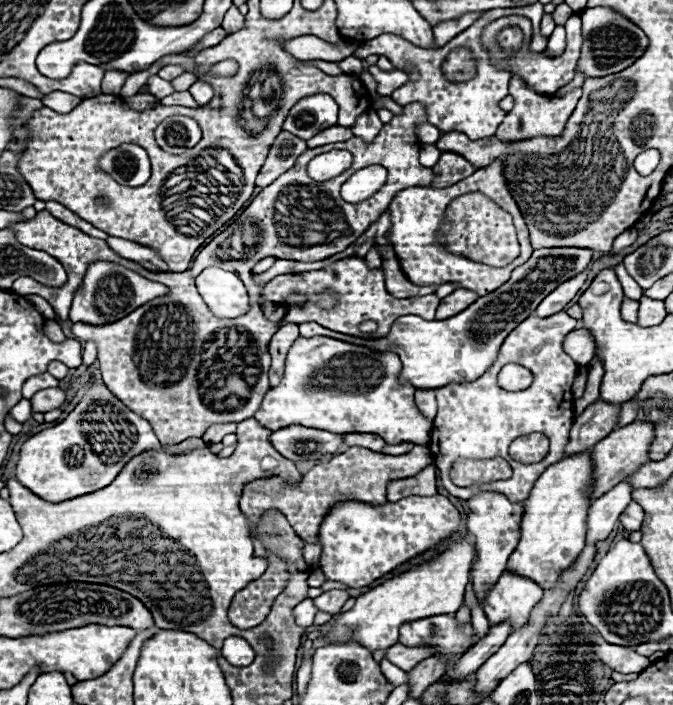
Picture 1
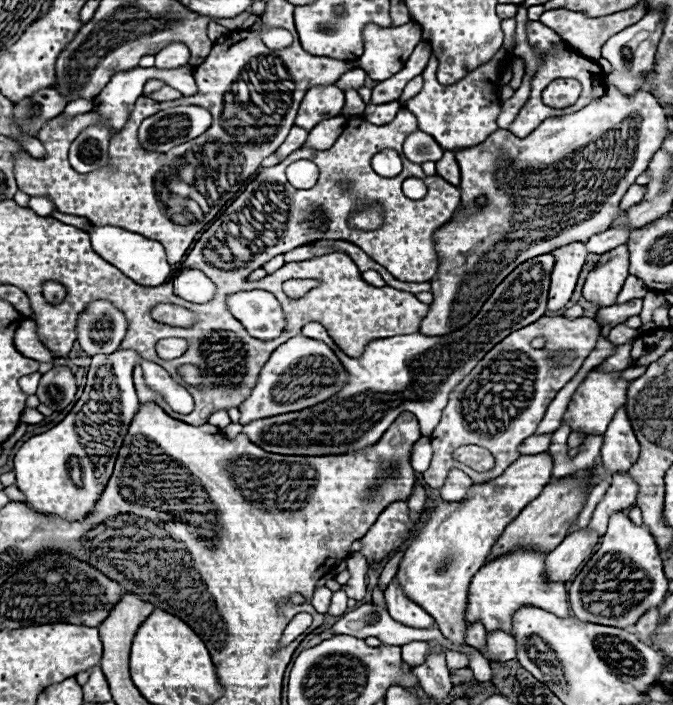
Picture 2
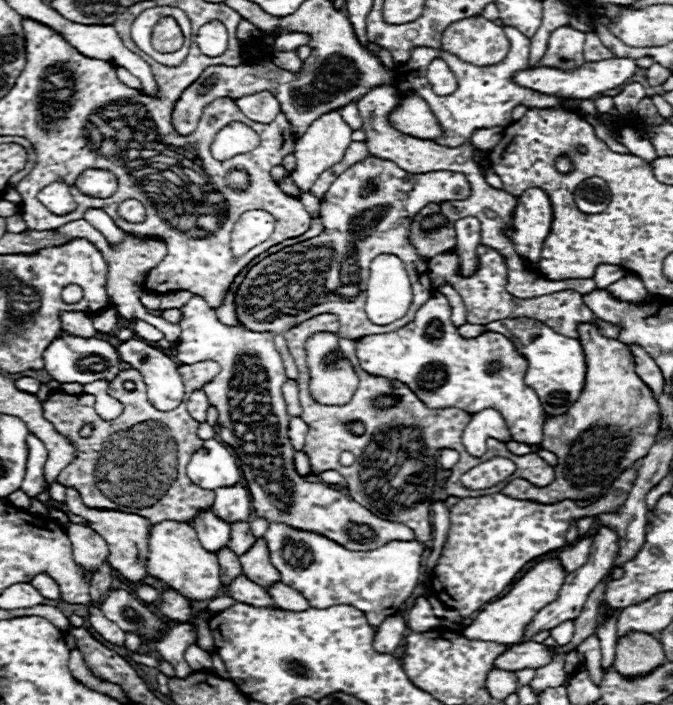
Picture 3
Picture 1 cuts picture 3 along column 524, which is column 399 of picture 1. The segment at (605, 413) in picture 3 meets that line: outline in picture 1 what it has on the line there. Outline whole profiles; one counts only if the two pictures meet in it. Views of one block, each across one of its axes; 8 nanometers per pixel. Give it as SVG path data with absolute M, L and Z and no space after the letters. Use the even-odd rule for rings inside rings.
M431 462L426 468L416 476L392 481L398 483L398 486L392 486L387 493L389 502L398 502L406 496L434 496L436 494L436 466Z

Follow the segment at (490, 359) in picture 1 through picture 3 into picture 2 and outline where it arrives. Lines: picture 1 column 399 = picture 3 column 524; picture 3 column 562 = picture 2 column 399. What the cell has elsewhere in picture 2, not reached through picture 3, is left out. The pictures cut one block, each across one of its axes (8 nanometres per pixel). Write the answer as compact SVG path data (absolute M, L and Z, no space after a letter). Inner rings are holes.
M542 254L534 260L522 262L498 284L482 310L462 330L446 336L422 336L420 332L414 332L408 336L378 338L366 346L366 352L360 358L350 358L340 352L322 324L306 324L302 334L330 346L346 368L346 386L322 404L282 416L270 416L266 420L254 420L242 428L242 434L246 434L248 440L262 450L274 454L342 454L378 442L394 418L406 410L416 414L418 422L422 424L422 436L430 436L440 420L440 412L444 410L454 384L458 384L458 380L462 380L462 376L466 376L466 372L470 372L494 344L504 340L510 332L544 316L552 266L552 254Z

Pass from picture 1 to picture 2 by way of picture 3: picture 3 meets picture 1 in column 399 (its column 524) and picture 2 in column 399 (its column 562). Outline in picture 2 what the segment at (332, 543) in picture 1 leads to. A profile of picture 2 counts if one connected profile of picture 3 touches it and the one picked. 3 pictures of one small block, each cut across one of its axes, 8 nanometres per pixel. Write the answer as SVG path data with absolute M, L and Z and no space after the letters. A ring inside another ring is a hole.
M402 500L392 502L362 538L360 552L376 564L390 552L394 552L398 546L402 546L414 526L416 522L410 522L408 518L408 504Z

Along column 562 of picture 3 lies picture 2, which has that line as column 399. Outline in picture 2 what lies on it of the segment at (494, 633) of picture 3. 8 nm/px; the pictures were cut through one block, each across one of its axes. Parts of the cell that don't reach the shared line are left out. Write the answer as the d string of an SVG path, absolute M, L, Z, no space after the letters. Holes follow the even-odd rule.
M520 456L496 480L472 484L468 498L460 502L440 502L430 510L424 526L414 542L408 546L396 578L406 596L420 604L438 624L440 632L454 644L466 642L464 606L472 576L484 566L494 540L504 532L506 524L514 520L548 484L552 472L552 456Z

